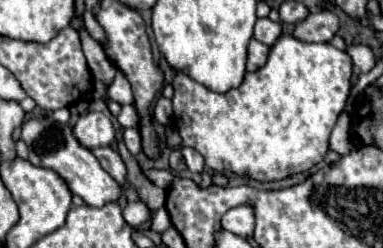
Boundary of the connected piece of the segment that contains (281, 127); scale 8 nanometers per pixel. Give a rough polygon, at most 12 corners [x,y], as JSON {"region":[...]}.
{"region":[[282,34],[214,92],[178,72],[174,124],[214,172],[280,180],[328,152],[352,60]]}

